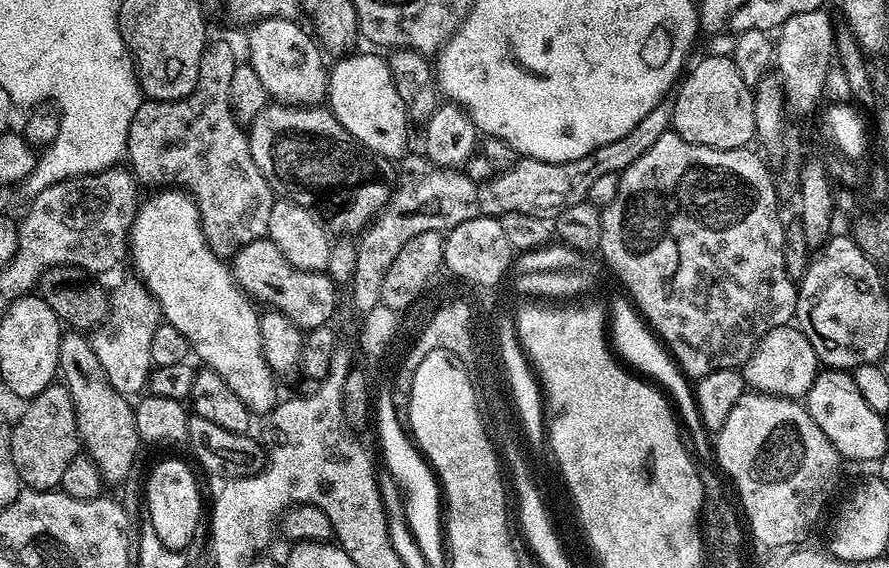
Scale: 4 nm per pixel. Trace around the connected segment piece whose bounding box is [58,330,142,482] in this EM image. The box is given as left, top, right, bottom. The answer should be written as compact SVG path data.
M61 331L58 362L62 383L70 390L76 407L76 421L80 427L83 447L96 459L100 471L109 481L123 481L132 464L137 463L136 451L142 448L140 435L136 432L134 408L129 397L110 386L110 378L106 378L106 370L102 370L98 354L94 354L92 341L83 331Z

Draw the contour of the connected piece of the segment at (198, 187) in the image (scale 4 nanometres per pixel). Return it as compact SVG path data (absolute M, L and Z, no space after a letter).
M209 39L204 45L200 77L192 93L181 100L145 99L130 122L126 153L130 171L141 185L181 186L188 192L200 211L200 221L208 245L221 258L236 256L242 246L250 246L250 242L267 237L274 199L272 185L268 183L262 170L258 170L250 154L247 131L232 112L230 78L234 78L237 63L238 57L230 41Z

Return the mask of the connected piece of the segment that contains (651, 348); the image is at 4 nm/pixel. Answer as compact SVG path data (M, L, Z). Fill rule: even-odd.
M618 292L618 295L612 300L612 304L609 303L608 316L610 319L610 342L613 351L619 356L619 359L631 369L638 371L645 377L650 376L648 377L649 379L658 383L673 400L679 417L686 427L689 439L692 440L696 448L698 450L704 450L707 444L709 447L710 438L707 429L701 421L700 412L696 406L695 395L687 377L681 372L679 365L672 358L667 347L652 329L648 327L647 321L636 310L635 304L631 301L631 297L625 293Z

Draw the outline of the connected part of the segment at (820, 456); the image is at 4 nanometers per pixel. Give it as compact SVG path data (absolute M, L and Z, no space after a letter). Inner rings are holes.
M755 390L745 391L742 398L738 398L738 406L734 406L734 410L730 410L730 418L726 418L724 425L720 427L719 432L714 436L714 448L716 444L716 464L720 468L727 466L727 477L731 481L732 486L740 484L740 489L744 492L744 501L748 506L748 512L752 518L748 521L749 530L752 532L752 540L757 545L765 548L770 547L786 547L791 549L793 546L800 546L805 543L804 540L816 528L816 523L824 516L824 511L828 508L828 503L832 500L832 495L836 492L836 487L840 484L840 464L842 465L842 457L839 450L830 442L830 438L826 438L826 434L822 434L822 430L818 430L818 426L814 422L814 418L810 418L807 407L803 403L797 402L795 399L787 396L772 396L768 392L758 392Z

